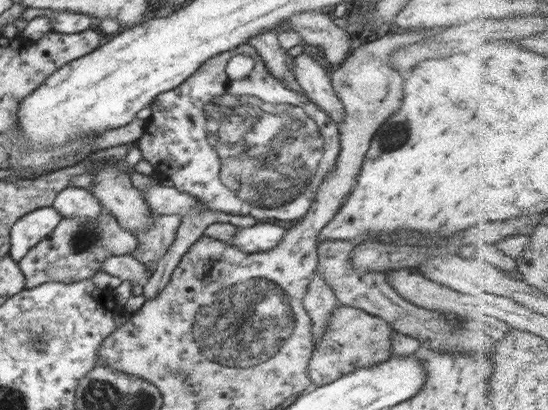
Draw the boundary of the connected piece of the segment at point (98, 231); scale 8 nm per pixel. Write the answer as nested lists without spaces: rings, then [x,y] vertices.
[[[105,210],[99,218],[83,224],[75,218],[63,219],[53,232],[38,242],[18,266],[26,278],[25,289],[32,289],[47,282],[71,284],[91,279],[97,272],[101,272],[103,261],[113,256],[133,255],[137,244],[137,236],[120,226]]]

